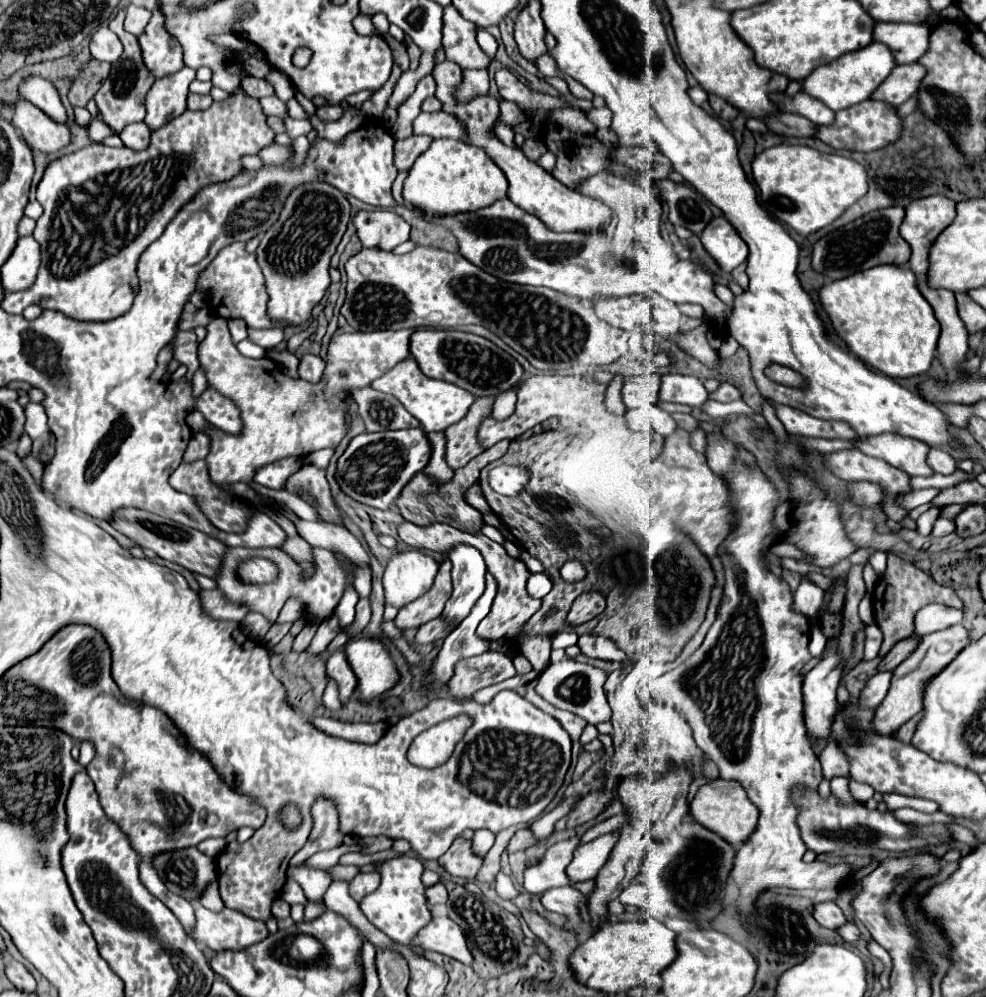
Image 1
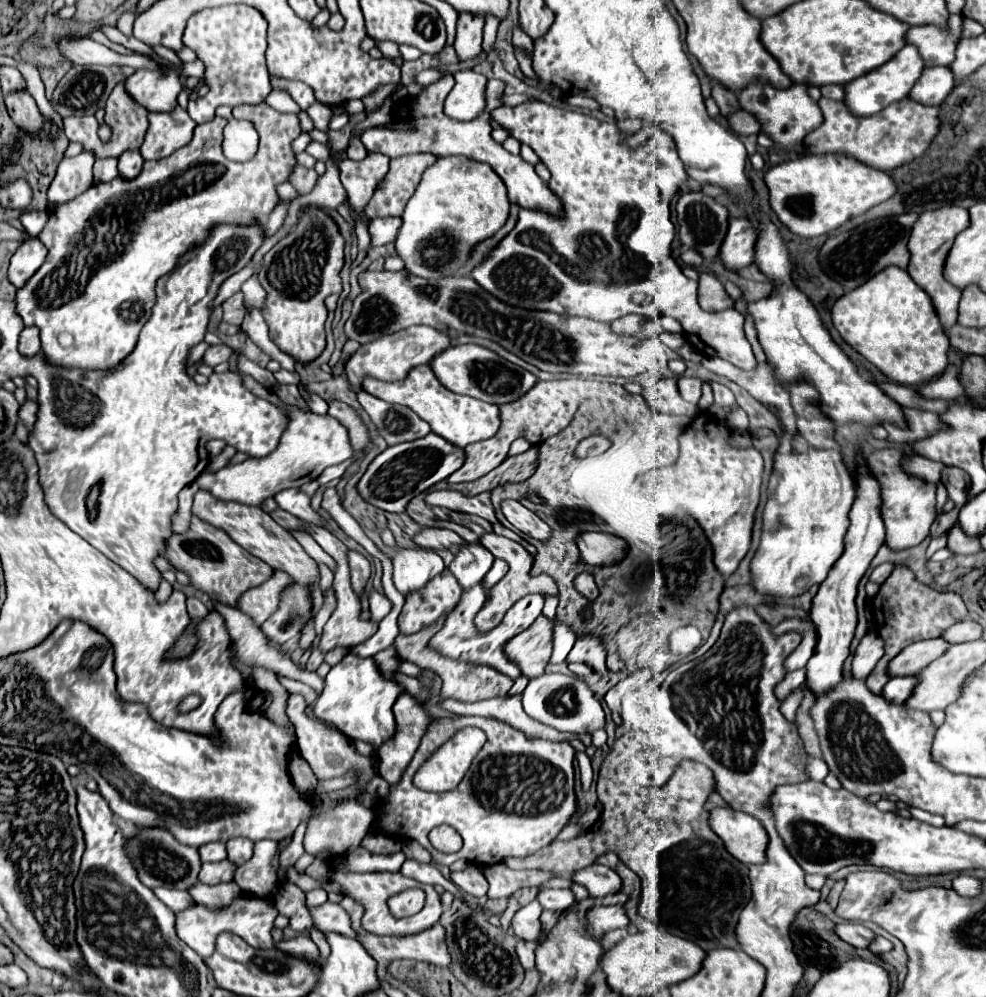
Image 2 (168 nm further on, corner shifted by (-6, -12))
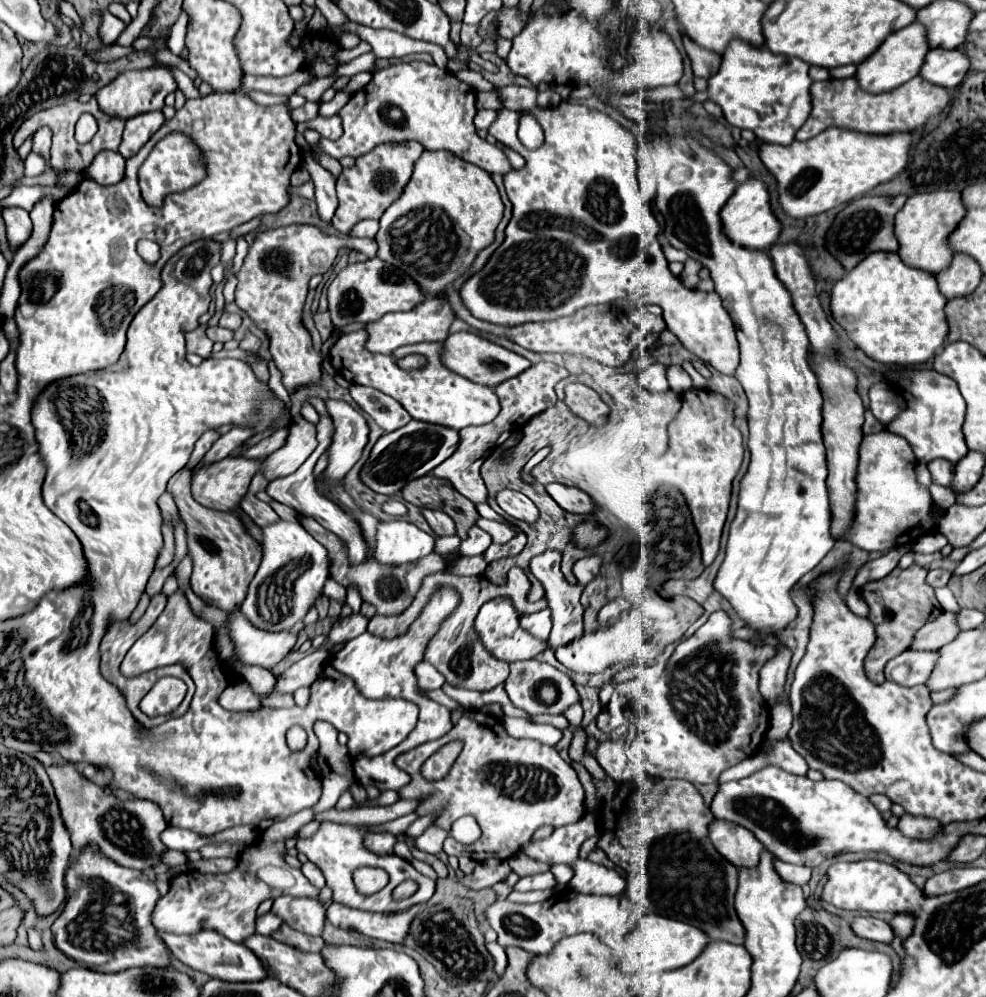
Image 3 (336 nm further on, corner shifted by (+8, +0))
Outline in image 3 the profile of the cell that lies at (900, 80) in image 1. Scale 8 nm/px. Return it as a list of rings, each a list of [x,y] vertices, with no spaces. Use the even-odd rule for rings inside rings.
[[[930,49],[926,53],[924,65],[920,69],[920,77],[928,79],[934,85],[956,89],[964,79],[970,63],[968,57],[958,49]]]

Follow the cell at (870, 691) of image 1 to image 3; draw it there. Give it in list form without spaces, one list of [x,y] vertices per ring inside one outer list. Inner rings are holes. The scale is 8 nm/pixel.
[[[908,649],[902,655],[890,659],[886,663],[886,669],[884,669],[884,675],[886,675],[888,681],[894,681],[892,679],[892,669],[898,667],[898,665],[902,665],[902,663],[908,665],[908,675],[902,681],[902,685],[904,687],[922,685],[928,679],[928,675],[930,675],[930,671],[932,671],[932,667],[936,663],[936,651],[910,651]]]

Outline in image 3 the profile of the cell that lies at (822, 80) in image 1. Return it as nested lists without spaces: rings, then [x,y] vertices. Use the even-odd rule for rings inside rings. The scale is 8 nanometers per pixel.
[[[912,23],[900,31],[894,31],[888,35],[888,39],[856,69],[856,81],[862,91],[868,93],[886,93],[892,91],[894,87],[900,87],[902,83],[910,81],[912,77],[918,75],[924,55],[928,53],[928,43],[926,43],[926,29],[920,23]]]

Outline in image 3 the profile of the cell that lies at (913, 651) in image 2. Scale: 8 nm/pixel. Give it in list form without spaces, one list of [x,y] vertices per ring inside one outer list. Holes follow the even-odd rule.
[[[942,613],[938,619],[926,623],[914,633],[914,641],[910,649],[916,651],[938,651],[944,643],[952,641],[958,635],[956,627],[956,615],[954,613]]]

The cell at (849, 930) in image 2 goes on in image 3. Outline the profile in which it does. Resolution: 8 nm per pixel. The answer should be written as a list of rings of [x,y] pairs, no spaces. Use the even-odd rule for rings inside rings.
[[[856,917],[850,923],[850,929],[864,939],[872,939],[872,941],[880,941],[880,943],[890,943],[892,937],[892,929],[888,927],[888,923],[874,919],[874,917]]]

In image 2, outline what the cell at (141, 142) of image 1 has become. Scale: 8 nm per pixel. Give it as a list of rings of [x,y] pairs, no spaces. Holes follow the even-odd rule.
[[[126,151],[118,157],[118,175],[126,181],[136,179],[136,175],[140,175],[140,171],[142,171],[142,163],[144,163],[144,159],[142,159],[140,151]]]

